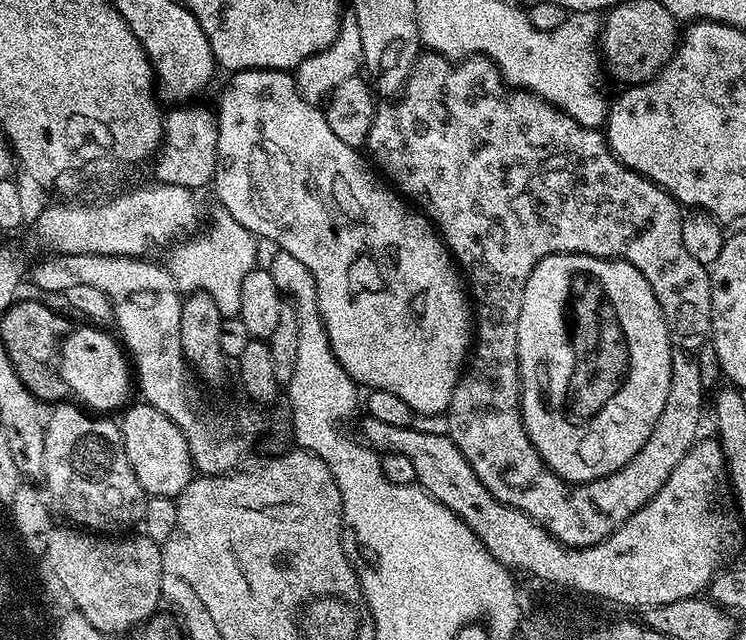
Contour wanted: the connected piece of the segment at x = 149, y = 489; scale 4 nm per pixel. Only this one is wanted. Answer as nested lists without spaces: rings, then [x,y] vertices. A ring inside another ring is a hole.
[[[143,402],[129,403],[119,417],[122,442],[126,446],[126,458],[130,458],[130,470],[148,496],[178,497],[194,478],[194,465],[190,446],[182,430],[162,410]]]

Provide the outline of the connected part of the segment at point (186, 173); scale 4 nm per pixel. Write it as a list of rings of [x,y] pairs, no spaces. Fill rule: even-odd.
[[[172,106],[163,117],[164,139],[154,157],[155,179],[161,184],[186,186],[201,190],[213,183],[218,162],[218,126],[216,114],[209,108],[188,108],[192,106]]]

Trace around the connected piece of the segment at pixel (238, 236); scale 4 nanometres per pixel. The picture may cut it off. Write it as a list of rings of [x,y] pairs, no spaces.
[[[223,210],[217,213],[208,232],[201,231],[191,238],[185,238],[171,249],[173,252],[170,271],[181,293],[205,292],[210,294],[210,298],[214,298],[214,302],[218,302],[221,316],[239,316],[242,278],[246,278],[246,274],[250,274],[250,270],[257,267],[258,240],[230,213]]]

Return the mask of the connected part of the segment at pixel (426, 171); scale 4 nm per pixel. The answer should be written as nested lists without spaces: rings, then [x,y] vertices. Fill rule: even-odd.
[[[424,50],[416,60],[416,69],[413,70],[412,77],[408,79],[399,95],[387,102],[377,103],[366,145],[367,155],[374,161],[375,167],[432,221],[440,239],[447,244],[448,251],[452,253],[459,271],[466,277],[466,284],[470,289],[470,300],[474,305],[474,347],[470,352],[470,363],[461,375],[460,381],[456,383],[456,389],[446,413],[447,436],[458,446],[462,458],[466,458],[466,462],[470,462],[470,470],[474,470],[474,474],[478,474],[478,482],[482,482],[482,486],[486,486],[486,490],[491,496],[498,498],[498,502],[522,510],[533,520],[539,520],[541,526],[554,539],[562,542],[568,548],[588,548],[591,544],[602,542],[610,533],[618,530],[618,526],[622,526],[622,522],[626,522],[626,518],[630,518],[638,509],[650,503],[654,494],[658,494],[658,490],[662,490],[666,478],[670,478],[670,470],[674,470],[674,466],[678,466],[678,462],[682,462],[684,455],[696,443],[698,439],[696,431],[700,428],[700,415],[703,412],[705,415],[706,412],[706,389],[702,386],[702,374],[693,354],[700,351],[700,347],[706,343],[712,331],[712,277],[706,265],[698,262],[698,258],[692,257],[690,250],[686,250],[686,245],[682,242],[682,222],[685,217],[682,206],[666,189],[653,182],[650,177],[644,176],[634,168],[629,168],[618,157],[613,156],[608,150],[605,133],[601,129],[599,132],[598,129],[599,127],[596,126],[578,123],[574,118],[570,118],[565,112],[554,107],[553,104],[545,102],[541,96],[525,92],[523,88],[505,84],[504,75],[500,73],[496,63],[488,60],[485,56],[466,56],[462,60],[455,61],[446,56],[440,56],[437,52]],[[555,252],[577,252],[583,256],[601,256],[603,260],[625,260],[627,264],[638,269],[642,278],[646,278],[646,282],[650,282],[650,290],[654,290],[660,308],[664,311],[668,335],[672,337],[673,345],[679,349],[672,353],[672,377],[670,378],[670,394],[666,394],[666,406],[662,406],[662,414],[658,418],[646,446],[642,446],[642,450],[638,450],[638,454],[634,454],[634,458],[630,458],[630,462],[626,462],[626,466],[622,466],[617,472],[612,472],[608,476],[591,480],[585,484],[569,484],[567,480],[554,474],[554,470],[550,470],[544,465],[544,460],[530,442],[520,417],[518,314],[522,306],[522,294],[534,266],[538,262],[542,262],[542,258],[553,256]]]

